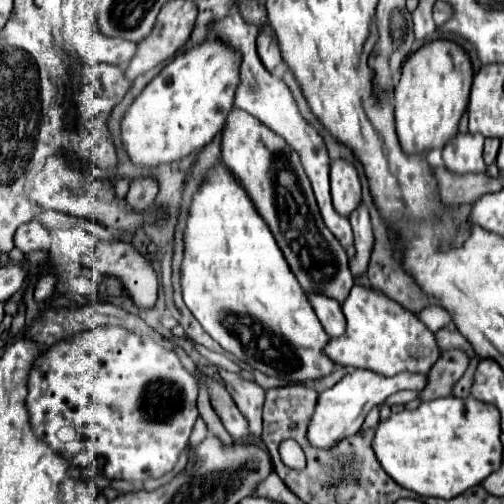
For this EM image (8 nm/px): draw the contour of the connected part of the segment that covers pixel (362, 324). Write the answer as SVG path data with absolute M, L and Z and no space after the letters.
M354 284L342 304L342 312L346 316L346 332L338 338L330 338L322 348L322 354L338 366L364 368L382 376L396 376L400 372L428 374L440 358L434 334L418 320L416 314L402 308L382 292Z

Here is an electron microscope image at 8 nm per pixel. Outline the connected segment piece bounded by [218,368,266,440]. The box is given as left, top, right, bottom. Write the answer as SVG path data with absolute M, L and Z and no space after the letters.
M218 368L218 374L224 380L226 390L230 392L236 406L246 416L252 436L262 440L262 404L264 404L264 394L266 394L264 388L260 388L256 382L244 380L240 374L228 372L224 368Z

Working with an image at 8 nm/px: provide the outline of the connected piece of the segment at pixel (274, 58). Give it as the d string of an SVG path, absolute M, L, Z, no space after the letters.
M260 34L258 40L256 40L256 46L258 46L258 56L260 56L262 64L272 72L272 70L276 68L276 64L282 60L282 56L280 56L280 48L278 48L278 42L276 42L272 36Z

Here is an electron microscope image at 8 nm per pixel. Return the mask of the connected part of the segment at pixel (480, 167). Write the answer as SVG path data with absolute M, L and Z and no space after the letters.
M458 134L450 144L442 150L444 164L454 174L470 174L470 172L484 172L486 164L482 160L482 146L484 136L474 134Z

